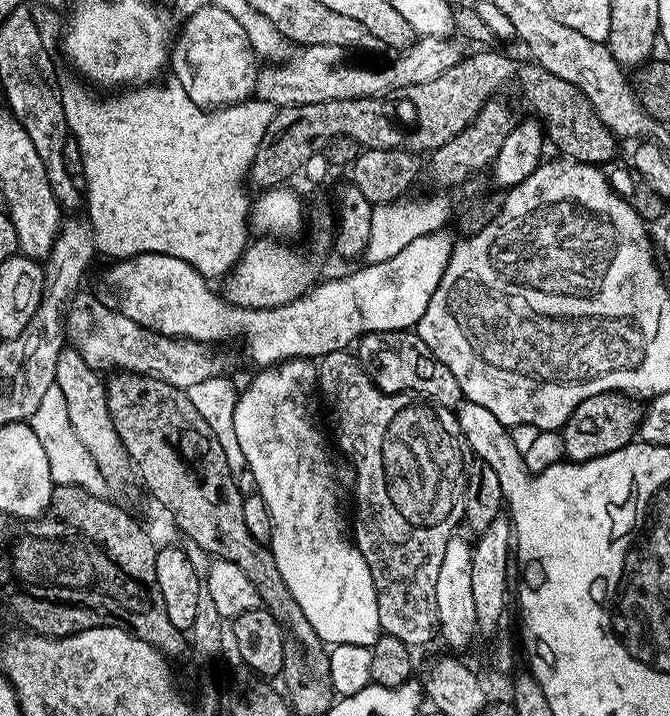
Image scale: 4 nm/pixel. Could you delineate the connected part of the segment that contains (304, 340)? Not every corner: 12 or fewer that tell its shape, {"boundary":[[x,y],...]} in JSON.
{"boundary":[[448,230],[237,308],[182,258],[109,263],[94,292],[162,336],[244,336],[256,366],[415,329],[450,262]]}

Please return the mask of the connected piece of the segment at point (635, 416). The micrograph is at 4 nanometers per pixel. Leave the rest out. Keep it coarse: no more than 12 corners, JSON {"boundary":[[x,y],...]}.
{"boundary":[[594,394],[564,423],[564,456],[593,460],[633,443],[633,397]]}

